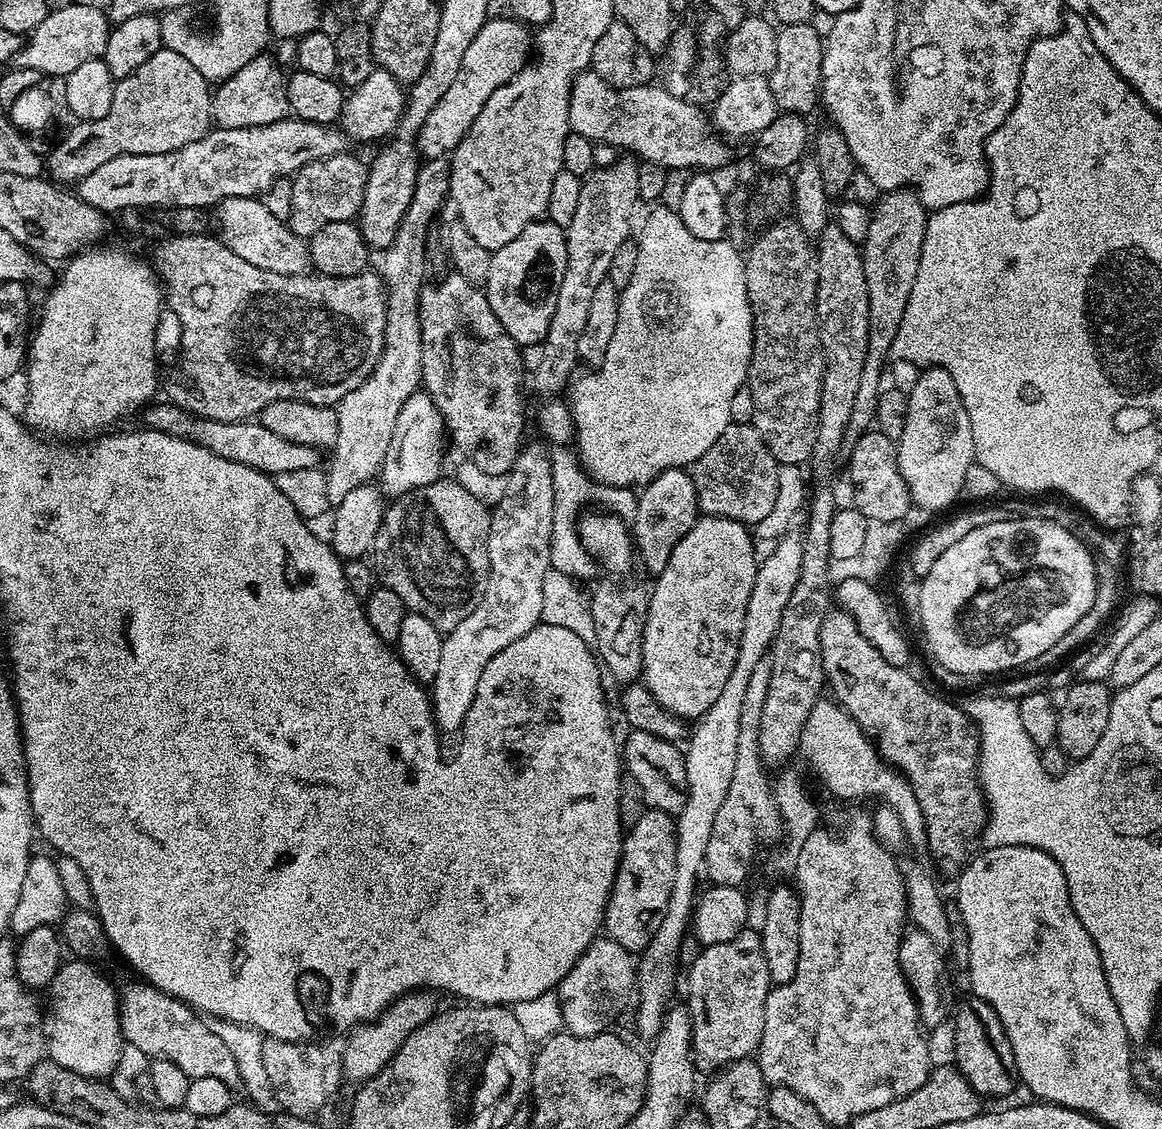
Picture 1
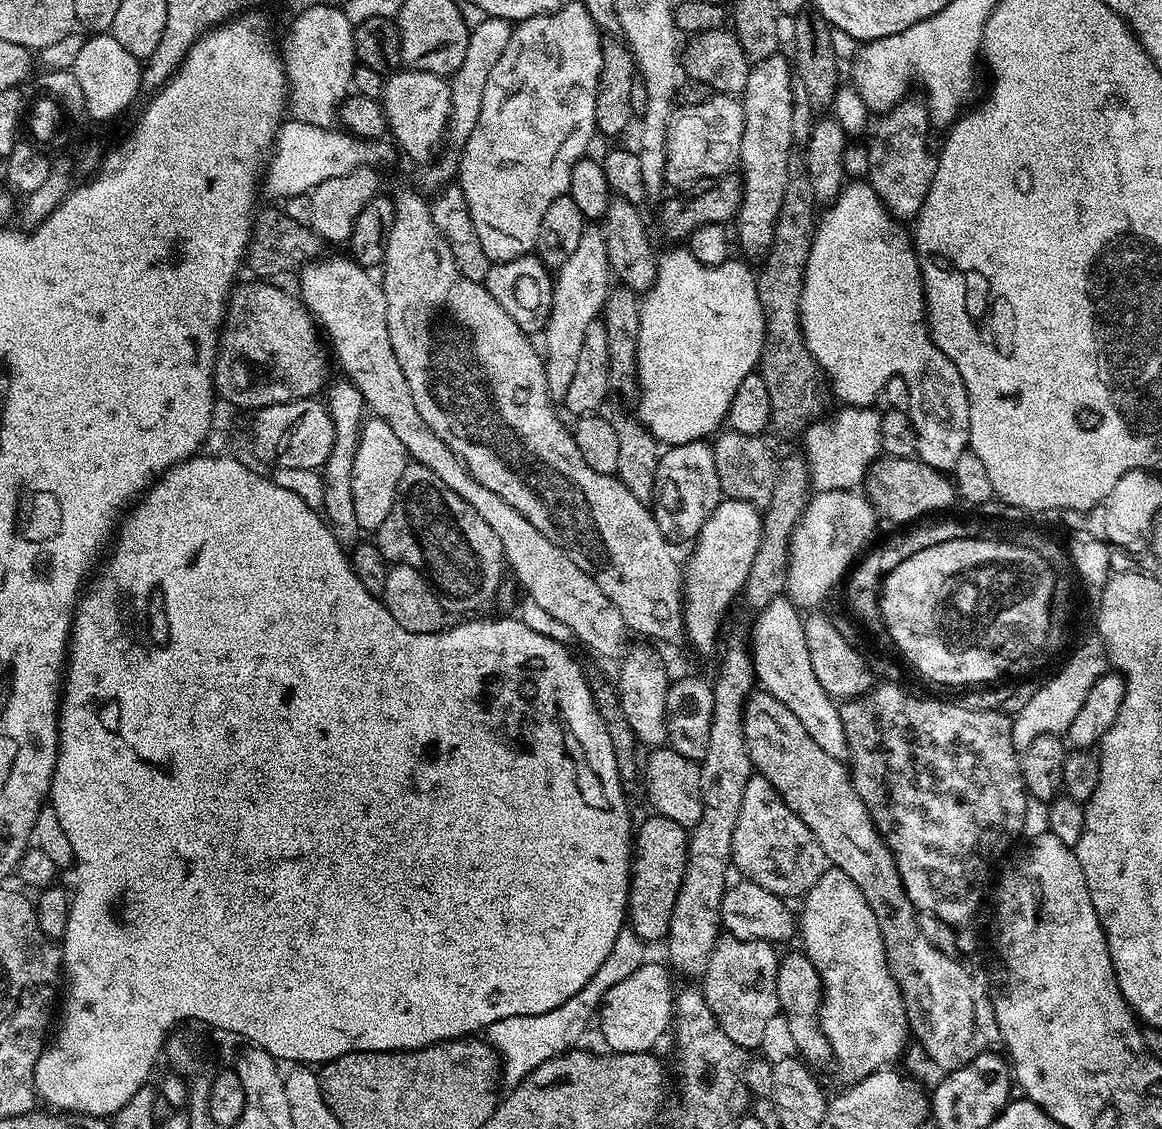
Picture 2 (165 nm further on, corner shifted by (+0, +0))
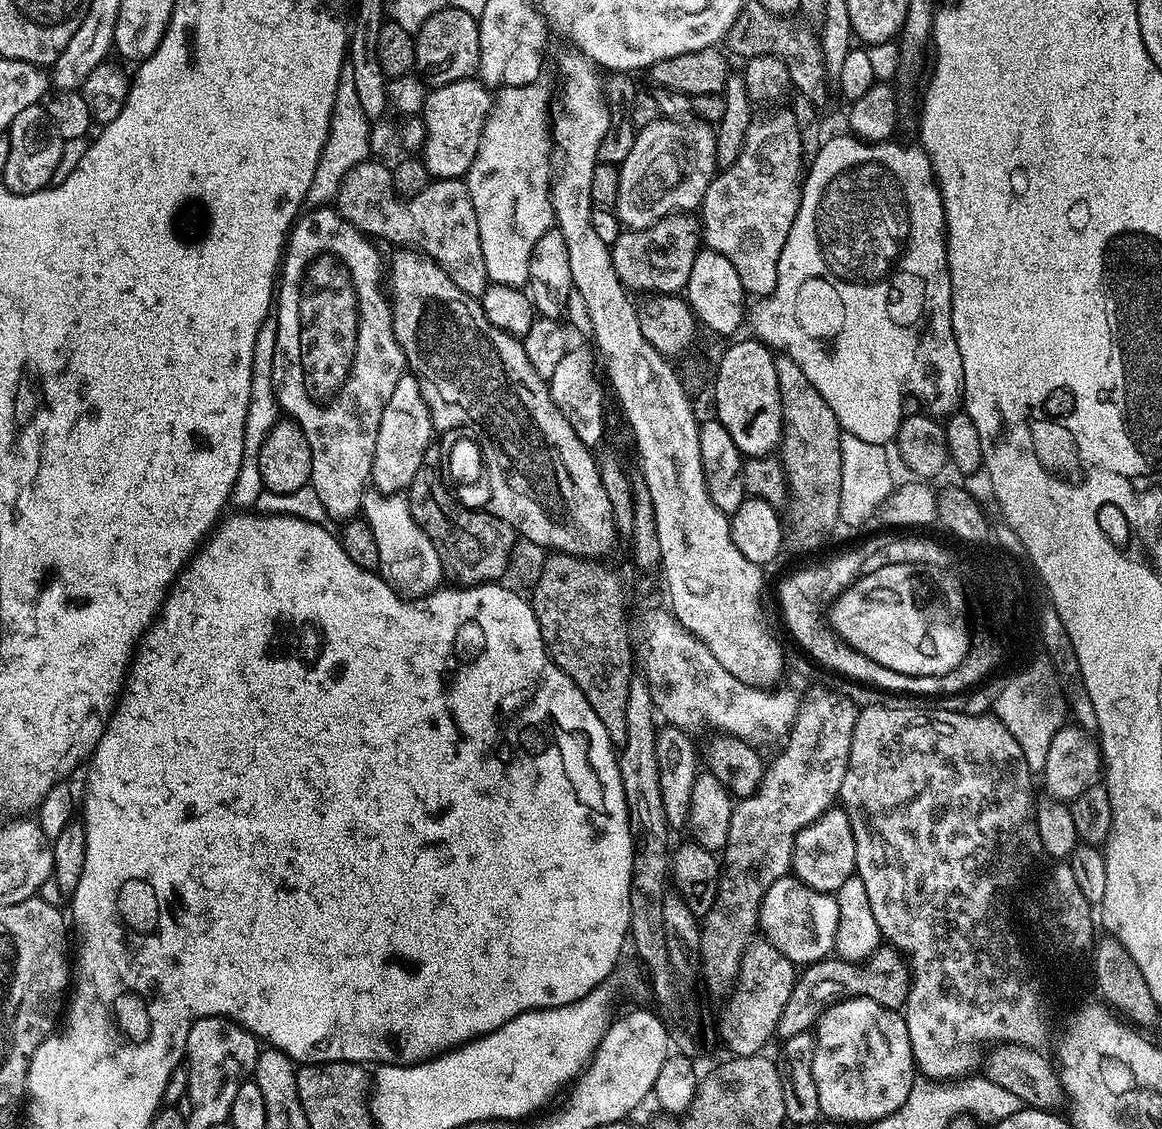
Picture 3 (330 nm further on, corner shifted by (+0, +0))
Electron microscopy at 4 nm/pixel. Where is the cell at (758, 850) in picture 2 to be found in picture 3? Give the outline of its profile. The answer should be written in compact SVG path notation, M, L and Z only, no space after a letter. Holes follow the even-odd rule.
M843 807L829 808L813 824L806 826L796 835L790 872L806 886L819 892L835 894L842 886L842 882L849 880L855 870L854 830L850 826L850 818L844 813Z

